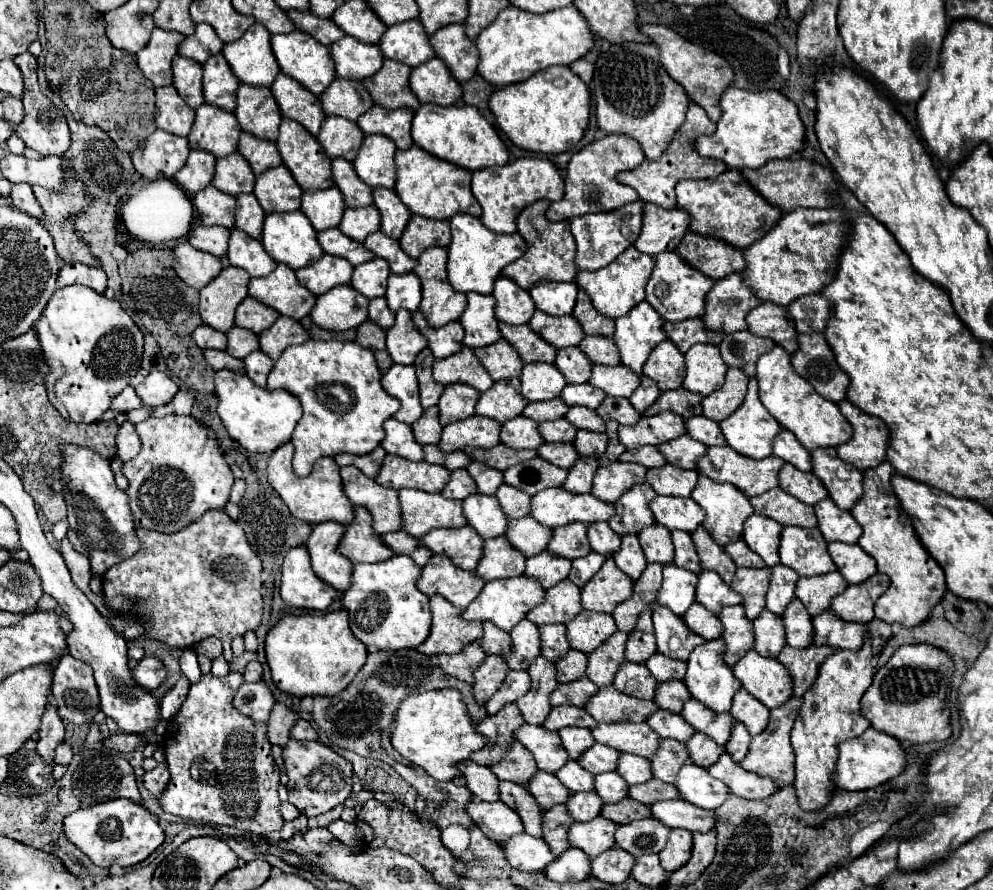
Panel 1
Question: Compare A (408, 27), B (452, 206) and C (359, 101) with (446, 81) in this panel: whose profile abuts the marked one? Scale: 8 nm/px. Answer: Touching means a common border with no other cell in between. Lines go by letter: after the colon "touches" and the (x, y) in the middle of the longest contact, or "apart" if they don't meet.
A: touches (423, 62)
B: apart
C: apart

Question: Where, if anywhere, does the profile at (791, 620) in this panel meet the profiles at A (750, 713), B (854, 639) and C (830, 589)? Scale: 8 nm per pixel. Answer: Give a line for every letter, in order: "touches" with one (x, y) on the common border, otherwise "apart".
A: apart
B: touches (812, 629)
C: touches (804, 606)

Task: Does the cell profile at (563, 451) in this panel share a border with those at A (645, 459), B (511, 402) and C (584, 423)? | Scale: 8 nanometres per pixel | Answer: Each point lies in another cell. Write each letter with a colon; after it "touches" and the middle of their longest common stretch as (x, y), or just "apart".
A: apart
B: apart
C: apart

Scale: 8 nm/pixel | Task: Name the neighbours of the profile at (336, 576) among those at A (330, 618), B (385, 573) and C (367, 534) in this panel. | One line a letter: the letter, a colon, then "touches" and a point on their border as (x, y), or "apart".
A: apart
B: touches (350, 580)
C: touches (339, 550)

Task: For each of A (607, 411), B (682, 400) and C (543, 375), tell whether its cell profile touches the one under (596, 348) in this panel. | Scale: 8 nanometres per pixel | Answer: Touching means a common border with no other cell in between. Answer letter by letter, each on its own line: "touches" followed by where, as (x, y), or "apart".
A: apart
B: apart
C: apart

